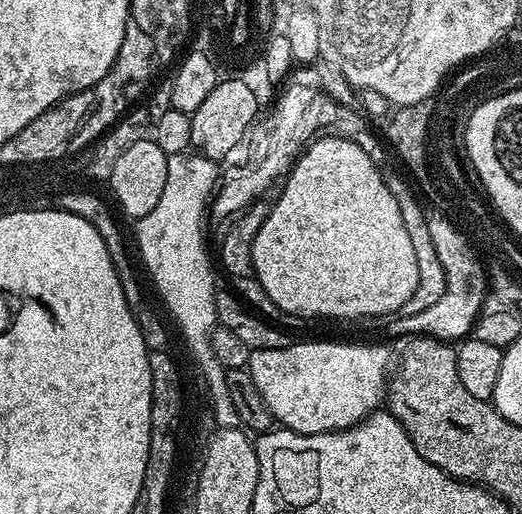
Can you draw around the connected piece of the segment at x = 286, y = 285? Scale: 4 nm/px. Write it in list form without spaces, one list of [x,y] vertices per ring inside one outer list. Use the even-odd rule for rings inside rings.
[[[319,142],[319,146],[315,146],[315,150],[311,150],[311,154],[307,154],[307,158],[303,158],[303,162],[299,162],[299,170],[295,171],[295,178],[291,180],[291,186],[287,186],[287,194],[283,194],[283,202],[279,202],[279,206],[275,206],[275,214],[270,214],[261,224],[251,249],[253,277],[258,282],[259,287],[265,291],[268,300],[275,306],[276,311],[282,312],[284,310],[285,313],[296,314],[299,318],[375,318],[378,314],[394,315],[401,308],[401,304],[405,304],[405,300],[409,300],[409,296],[413,296],[413,288],[417,288],[417,255],[413,253],[409,232],[405,232],[405,220],[401,220],[401,208],[397,208],[397,200],[393,200],[393,192],[389,192],[384,171],[379,171],[375,167],[376,164],[374,157],[363,158],[363,154],[359,154],[359,150],[355,150],[355,146],[347,146],[347,142]]]

